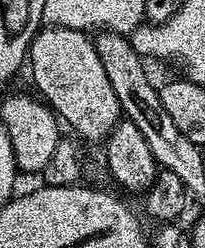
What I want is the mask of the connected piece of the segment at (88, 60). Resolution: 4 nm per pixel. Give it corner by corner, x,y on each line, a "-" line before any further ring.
43,26
30,43
28,71
29,67
38,86
37,94
65,126
67,123
75,131
73,134
79,140
101,144
123,118
122,106
104,73
100,53
96,53
94,40
87,32

